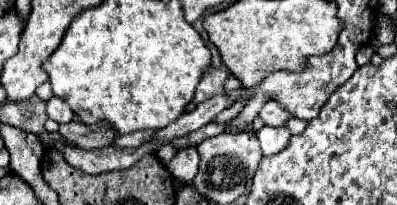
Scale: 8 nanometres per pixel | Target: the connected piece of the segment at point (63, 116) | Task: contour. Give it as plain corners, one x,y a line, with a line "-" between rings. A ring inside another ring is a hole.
52,97
48,101
48,117
54,119
56,123
70,123
74,119
74,113
72,113
70,105
64,103
64,99

